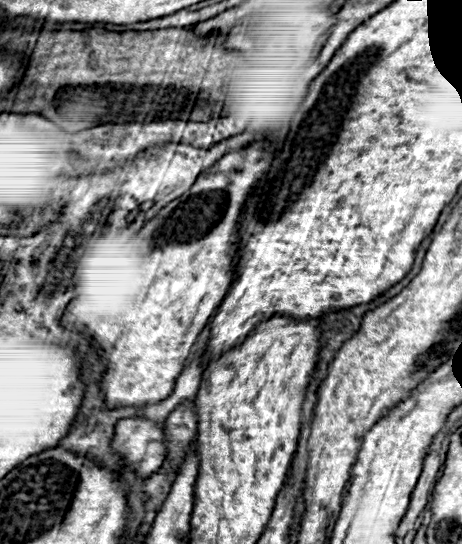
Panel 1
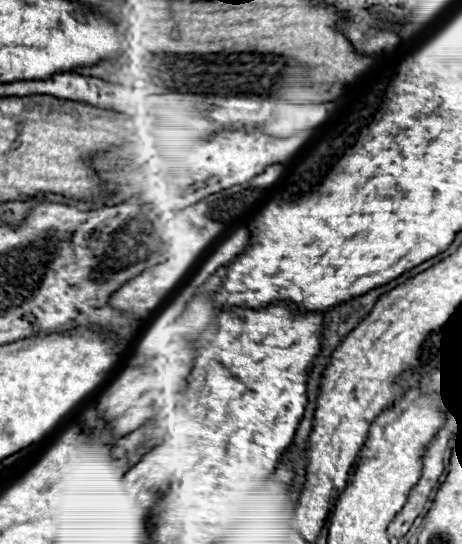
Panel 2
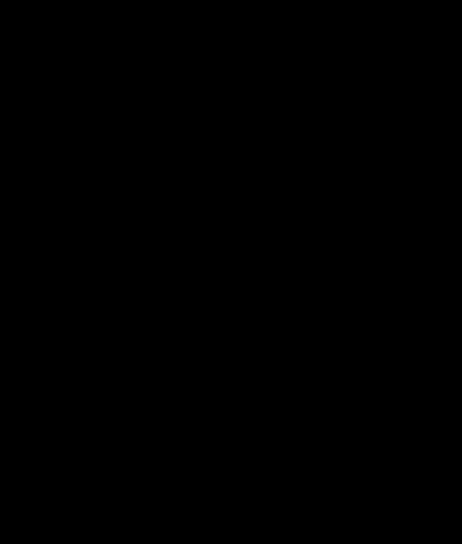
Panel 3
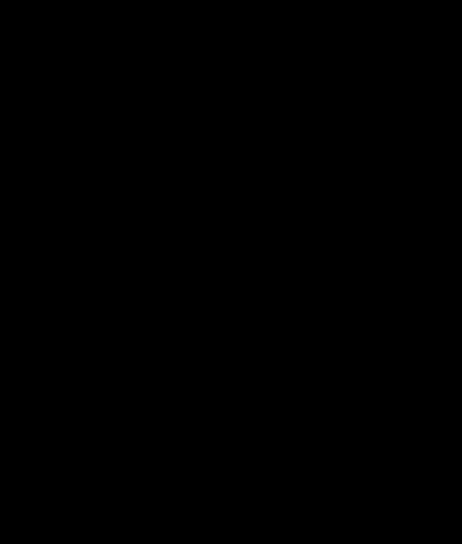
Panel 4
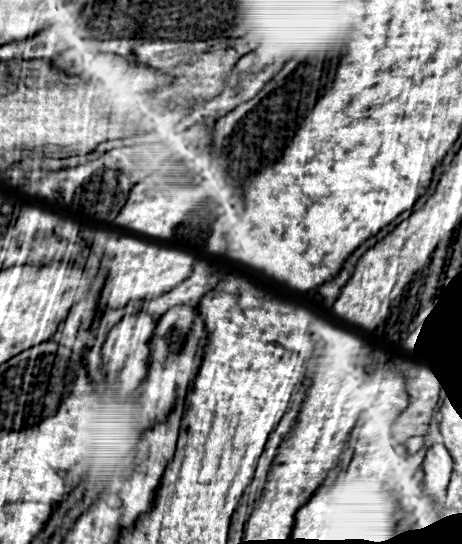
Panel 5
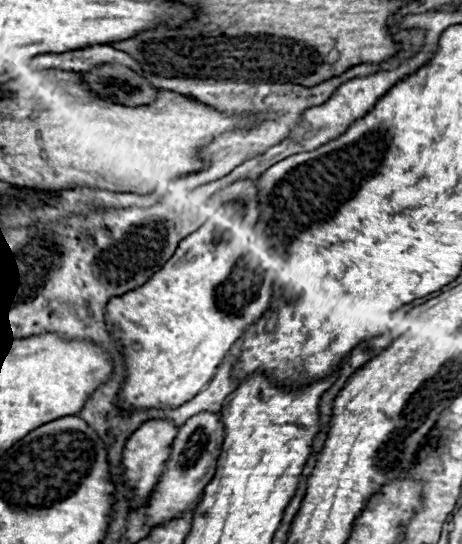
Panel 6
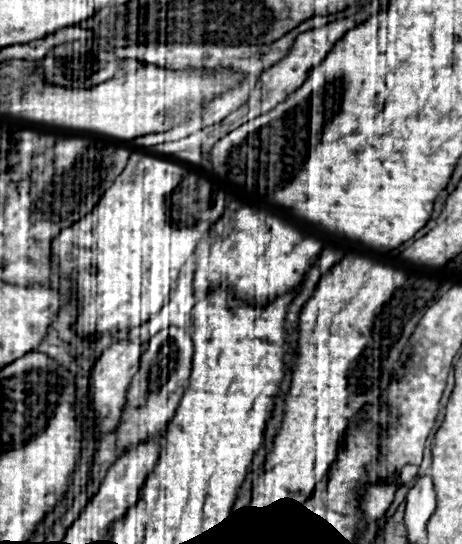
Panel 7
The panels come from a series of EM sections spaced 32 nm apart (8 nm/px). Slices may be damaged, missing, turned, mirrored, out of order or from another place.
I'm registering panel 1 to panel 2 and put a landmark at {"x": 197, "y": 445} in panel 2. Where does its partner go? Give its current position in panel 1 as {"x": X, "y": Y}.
{"x": 215, "y": 507}

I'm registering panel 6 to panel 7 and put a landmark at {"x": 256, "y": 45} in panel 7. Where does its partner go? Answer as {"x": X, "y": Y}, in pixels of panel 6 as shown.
{"x": 304, "y": 84}

